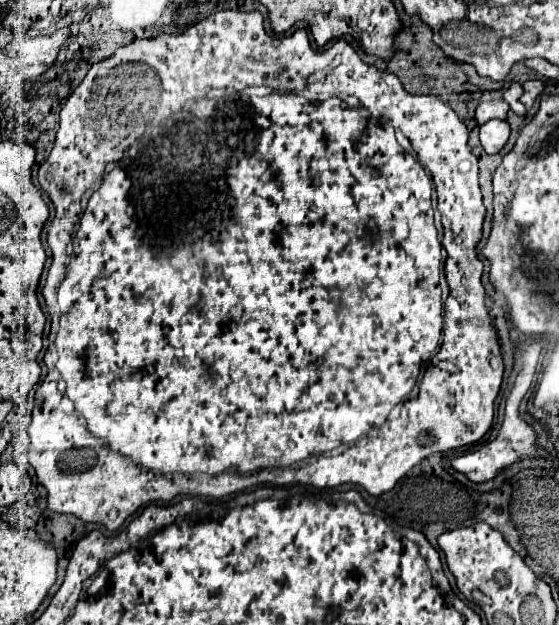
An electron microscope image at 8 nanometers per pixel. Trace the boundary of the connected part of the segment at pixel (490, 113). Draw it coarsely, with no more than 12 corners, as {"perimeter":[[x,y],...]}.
{"perimeter":[[504,100],[480,102],[476,108],[478,124],[492,118],[504,120],[508,104]]}

